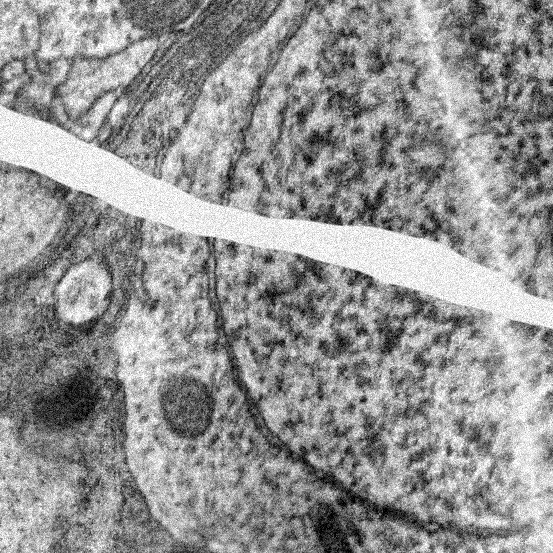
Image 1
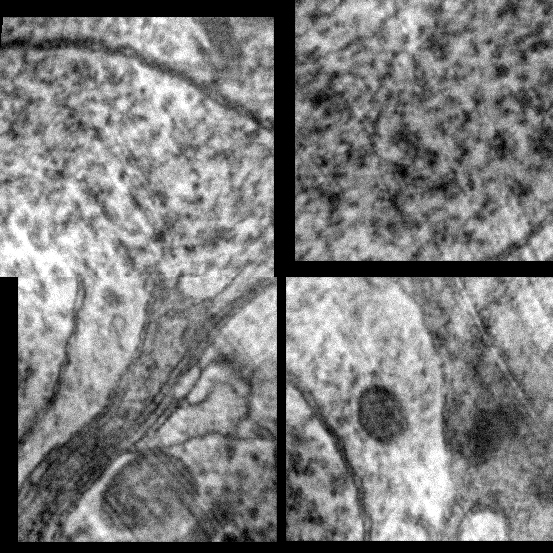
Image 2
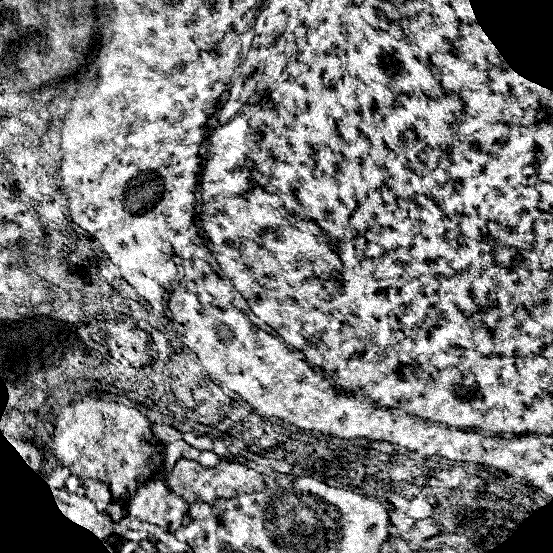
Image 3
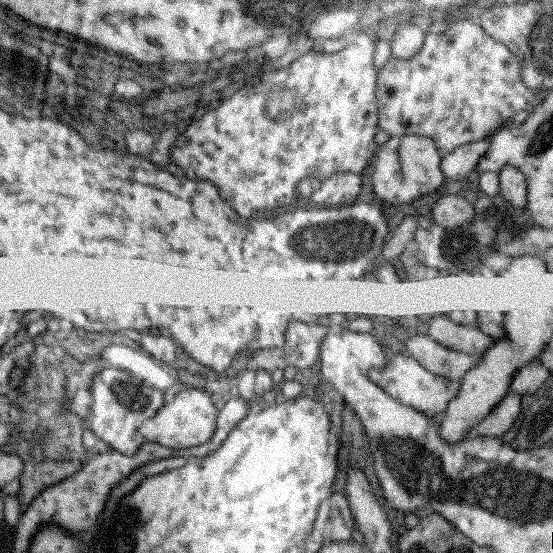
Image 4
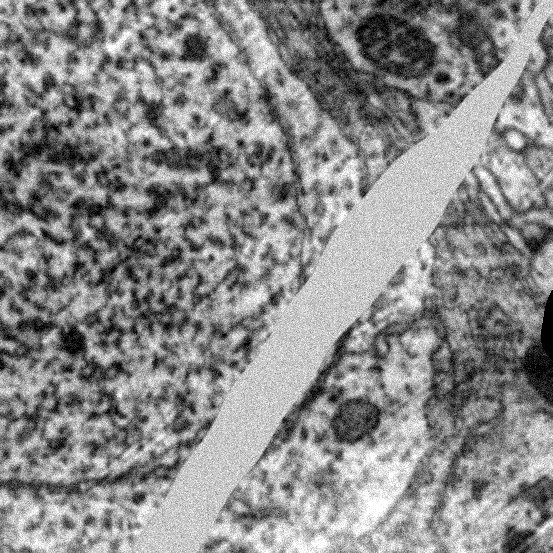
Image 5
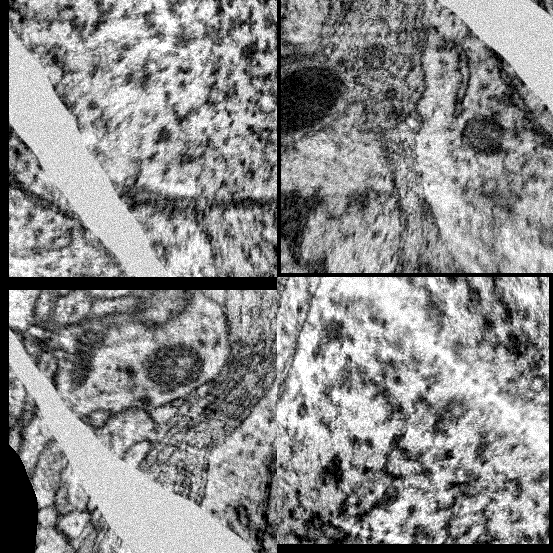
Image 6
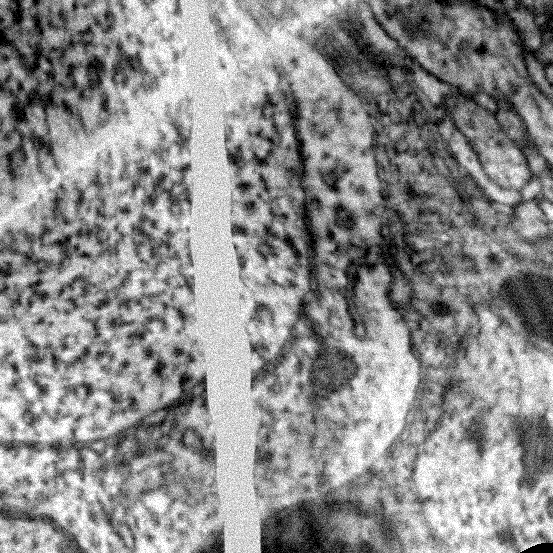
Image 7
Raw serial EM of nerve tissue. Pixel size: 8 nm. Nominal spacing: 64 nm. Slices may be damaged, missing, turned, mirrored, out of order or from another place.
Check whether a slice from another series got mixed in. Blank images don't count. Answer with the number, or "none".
4

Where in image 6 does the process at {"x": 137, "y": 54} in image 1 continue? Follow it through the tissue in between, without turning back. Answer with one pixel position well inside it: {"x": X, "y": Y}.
{"x": 74, "y": 487}

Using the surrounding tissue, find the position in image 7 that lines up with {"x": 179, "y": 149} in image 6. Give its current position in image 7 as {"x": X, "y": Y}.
{"x": 114, "y": 395}

